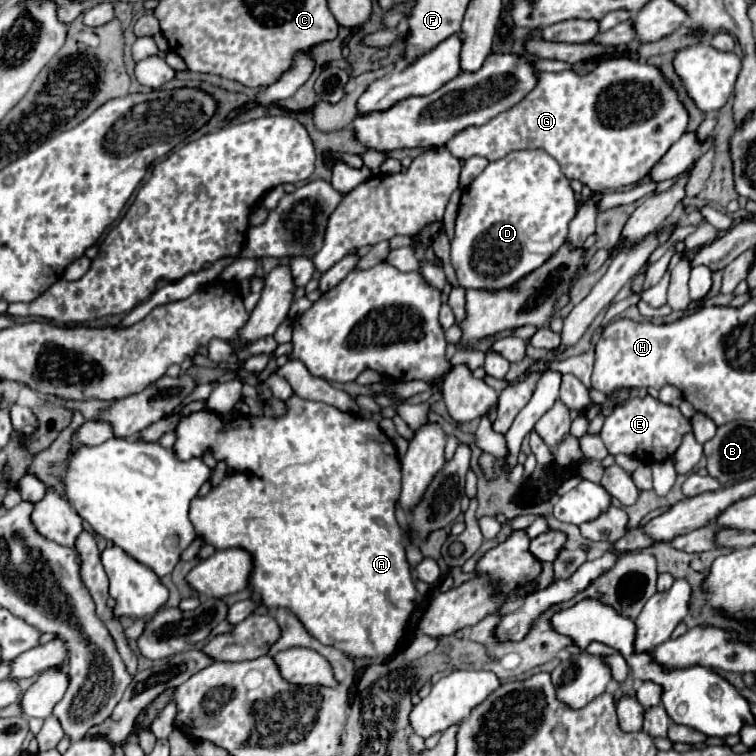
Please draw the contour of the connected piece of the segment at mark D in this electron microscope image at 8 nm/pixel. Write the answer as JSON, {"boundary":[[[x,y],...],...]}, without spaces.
{"boundary":[[[512,151],[492,161],[460,199],[452,265],[464,289],[504,289],[540,267],[566,241],[576,199],[566,175],[546,151]]]}

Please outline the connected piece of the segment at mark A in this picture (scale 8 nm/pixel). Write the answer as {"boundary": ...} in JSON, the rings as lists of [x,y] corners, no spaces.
{"boundary":[[[290,397],[288,401],[288,413],[280,419],[266,419],[266,417],[236,417],[230,421],[228,429],[224,427],[222,419],[216,415],[216,413],[210,413],[210,411],[200,411],[200,413],[194,413],[186,419],[182,419],[176,427],[176,443],[174,443],[174,449],[176,449],[176,455],[180,459],[190,459],[190,457],[200,457],[206,449],[212,449],[214,457],[220,461],[228,461],[228,467],[234,467],[238,471],[244,471],[244,469],[250,469],[254,471],[258,477],[264,479],[264,487],[262,491],[256,491],[254,485],[248,481],[246,475],[232,475],[232,477],[226,477],[218,487],[214,487],[204,499],[196,497],[190,505],[190,521],[194,523],[194,529],[198,535],[204,537],[206,543],[214,545],[216,549],[228,549],[228,547],[242,547],[246,551],[252,553],[252,559],[254,559],[254,571],[252,571],[252,577],[250,577],[250,587],[262,597],[262,603],[268,607],[268,609],[276,609],[276,607],[288,607],[298,619],[300,623],[306,627],[306,631],[316,637],[320,643],[324,645],[332,645],[340,651],[344,651],[346,655],[350,657],[360,657],[360,659],[386,659],[390,655],[394,655],[394,651],[398,649],[400,641],[404,639],[404,633],[406,633],[406,625],[408,625],[408,619],[410,615],[414,613],[416,609],[416,585],[414,585],[414,579],[412,579],[412,571],[410,571],[410,563],[406,559],[406,549],[402,545],[402,533],[400,533],[400,527],[396,523],[396,517],[394,517],[394,503],[400,495],[400,461],[396,459],[396,449],[392,445],[392,441],[380,431],[378,427],[378,421],[380,421],[380,415],[374,415],[374,419],[366,421],[362,417],[356,417],[356,415],[348,415],[348,413],[340,413],[336,407],[330,407],[326,403],[318,403],[318,401],[306,401],[306,399],[300,399],[300,397]]]}

